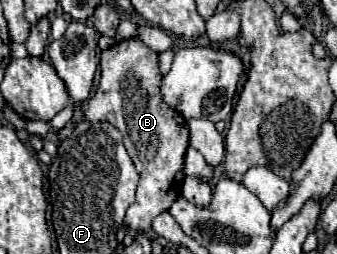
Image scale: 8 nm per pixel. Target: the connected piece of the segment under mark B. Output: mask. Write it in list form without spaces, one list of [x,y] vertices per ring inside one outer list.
[[[137,37],[117,41],[109,49],[101,51],[99,67],[101,67],[101,79],[99,79],[99,85],[97,85],[93,97],[87,101],[83,117],[87,121],[93,121],[93,123],[95,121],[107,121],[121,131],[123,145],[125,145],[127,153],[131,155],[133,163],[141,175],[139,187],[137,187],[137,201],[127,209],[125,223],[133,231],[147,233],[151,229],[153,219],[159,213],[167,211],[171,207],[171,203],[181,195],[181,187],[183,187],[183,179],[185,179],[183,157],[185,157],[185,151],[189,147],[189,129],[185,125],[185,119],[179,113],[173,113],[173,109],[169,109],[161,101],[161,97],[159,97],[161,71],[157,65],[157,53],[151,51],[143,41],[137,41]]]

